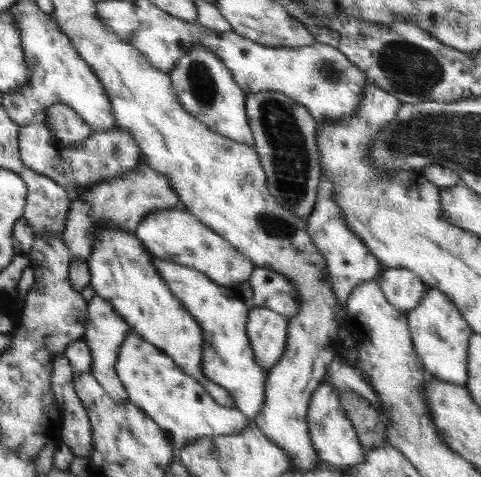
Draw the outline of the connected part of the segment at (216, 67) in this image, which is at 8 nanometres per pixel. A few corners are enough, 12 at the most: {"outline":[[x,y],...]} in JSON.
{"outline":[[204,44],[168,73],[184,109],[254,147],[247,94]]}

